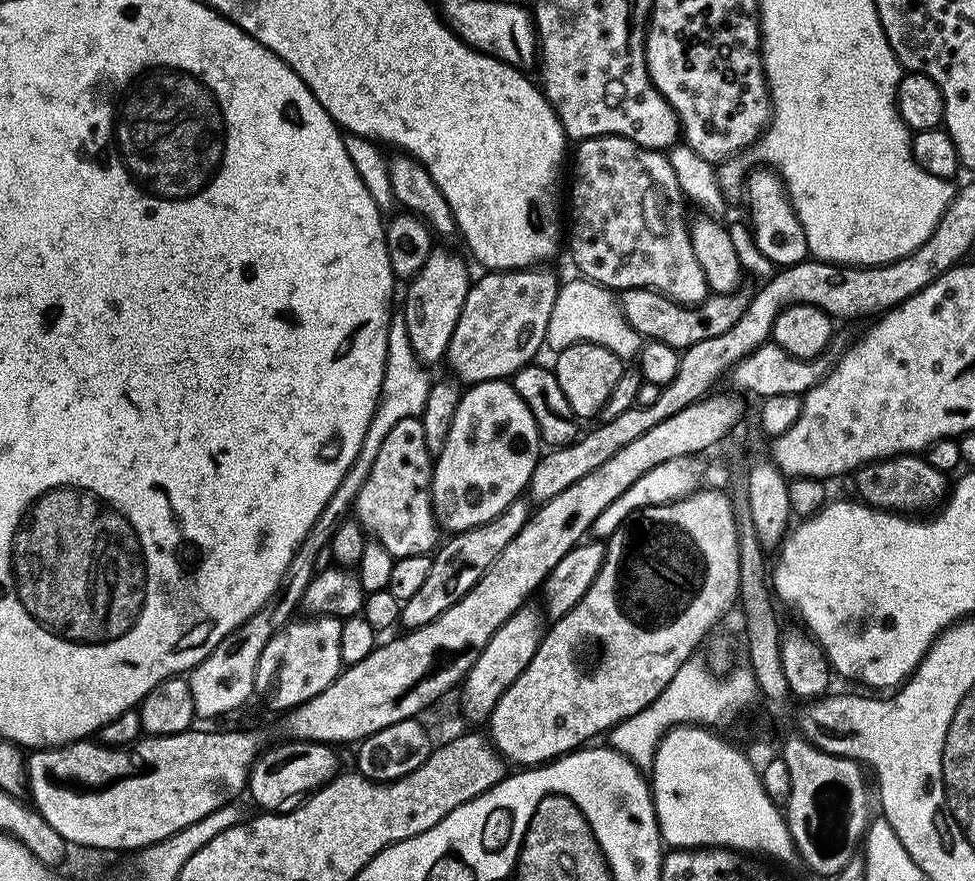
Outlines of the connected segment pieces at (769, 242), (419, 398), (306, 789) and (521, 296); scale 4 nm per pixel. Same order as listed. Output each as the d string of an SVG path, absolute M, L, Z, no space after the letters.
M758 168L758 171L754 173L751 171L745 183L745 194L754 240L759 252L780 268L800 264L801 261L807 259L810 253L805 241L805 231L802 230L800 219L793 210L792 201L779 175L768 168Z
M393 315L388 325L387 342L387 366L383 374L380 400L366 430L368 440L372 440L372 444L379 444L380 446L382 446L383 439L386 438L386 434L390 432L395 423L404 418L420 416L424 412L426 398L432 385L431 378L429 379L425 373L427 371L412 352L403 315Z
M289 740L284 744L276 744L273 748L265 747L252 763L248 775L247 795L252 795L252 800L260 810L276 810L287 796L300 796L311 794L317 788L328 783L337 775L336 756L327 744L315 744L313 740Z
M548 266L515 268L509 272L488 270L480 281L473 283L466 294L462 314L458 314L458 326L450 338L446 364L456 373L457 381L471 386L486 383L487 380L507 381L518 369L524 368L537 359L540 348L545 347L547 326L553 313L555 299L558 298L561 281L556 281Z

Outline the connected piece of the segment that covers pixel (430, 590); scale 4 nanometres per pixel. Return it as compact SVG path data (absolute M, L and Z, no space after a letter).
M517 498L493 520L476 525L472 529L466 529L464 532L449 535L447 537L449 540L445 544L443 541L435 549L430 575L424 579L423 585L414 594L414 598L401 603L399 623L405 624L403 627L408 630L421 628L434 622L438 614L450 610L454 602L463 598L480 581L482 574L486 574L486 570L498 558L498 554L506 550L510 538L514 538L514 534L518 534L518 530L526 526L530 515L530 507L528 508L527 503L529 504L527 499Z

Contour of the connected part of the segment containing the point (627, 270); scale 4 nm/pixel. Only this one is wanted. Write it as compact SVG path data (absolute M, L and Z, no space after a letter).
M591 136L588 140L581 140L575 145L576 157L571 157L570 160L570 172L572 168L572 229L567 229L566 232L566 248L572 251L572 260L576 263L576 272L579 273L581 277L587 280L592 280L596 284L600 284L604 288L609 288L611 290L625 290L628 288L649 288L650 291L660 292L664 296L668 296L669 299L680 306L699 306L704 300L707 300L710 295L710 289L708 283L706 282L706 274L702 274L702 266L698 266L698 257L694 254L694 242L692 241L692 233L690 231L690 220L689 217L684 217L684 203L686 203L686 197L684 195L684 190L682 187L682 180L676 177L676 168L667 160L665 153L663 151L657 150L655 148L643 148L641 144L635 144L630 138L625 136Z

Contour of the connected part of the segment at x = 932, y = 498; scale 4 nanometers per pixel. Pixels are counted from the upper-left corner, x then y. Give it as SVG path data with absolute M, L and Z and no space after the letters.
M920 454L887 456L884 460L873 460L872 463L857 468L854 479L857 492L855 495L863 503L872 508L883 508L886 512L901 514L920 514L923 513L920 512L923 508L935 509L945 499L950 488L949 477L934 470L934 466L930 466L927 459Z

